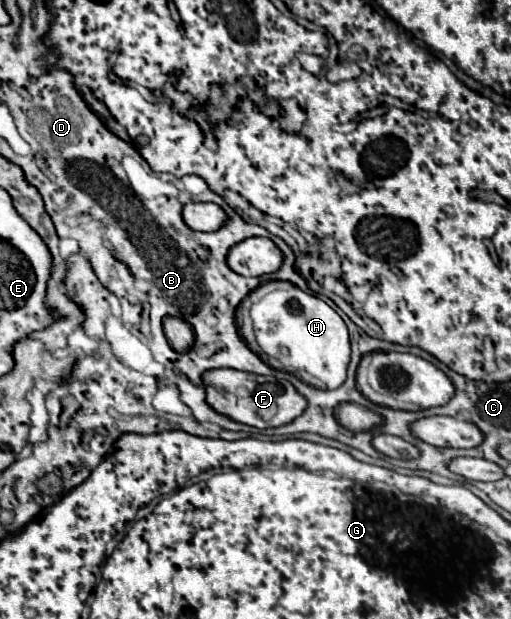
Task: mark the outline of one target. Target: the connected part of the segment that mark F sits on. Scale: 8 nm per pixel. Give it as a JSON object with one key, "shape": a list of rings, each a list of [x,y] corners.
{"shape":[[[219,368],[205,372],[203,382],[207,388],[207,402],[217,412],[259,430],[277,428],[287,422],[293,422],[299,414],[303,414],[303,410],[307,410],[307,398],[299,394],[299,390],[295,390],[289,380],[275,380],[275,376],[257,376],[251,372]]]}

